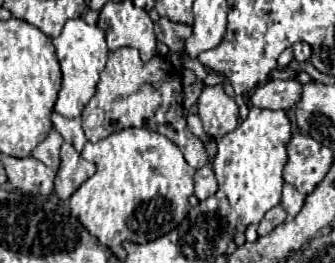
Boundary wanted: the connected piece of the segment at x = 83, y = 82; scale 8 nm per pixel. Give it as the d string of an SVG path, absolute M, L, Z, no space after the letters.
M81 18L67 20L61 36L57 36L53 40L53 46L57 50L57 58L59 58L59 64L63 70L63 82L61 82L59 98L57 98L53 110L65 118L77 118L77 116L81 116L87 102L93 98L97 82L99 82L99 74L103 72L105 62L107 62L109 50L105 44L105 32L99 26L91 26L91 24L83 22Z

